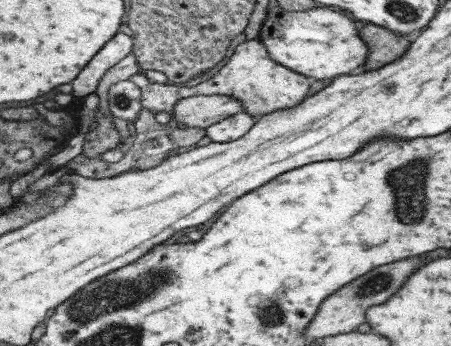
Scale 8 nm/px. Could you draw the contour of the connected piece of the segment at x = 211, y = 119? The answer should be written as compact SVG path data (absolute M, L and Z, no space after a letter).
M224 94L192 96L176 104L173 123L190 128L208 129L229 116L245 112L245 104Z

